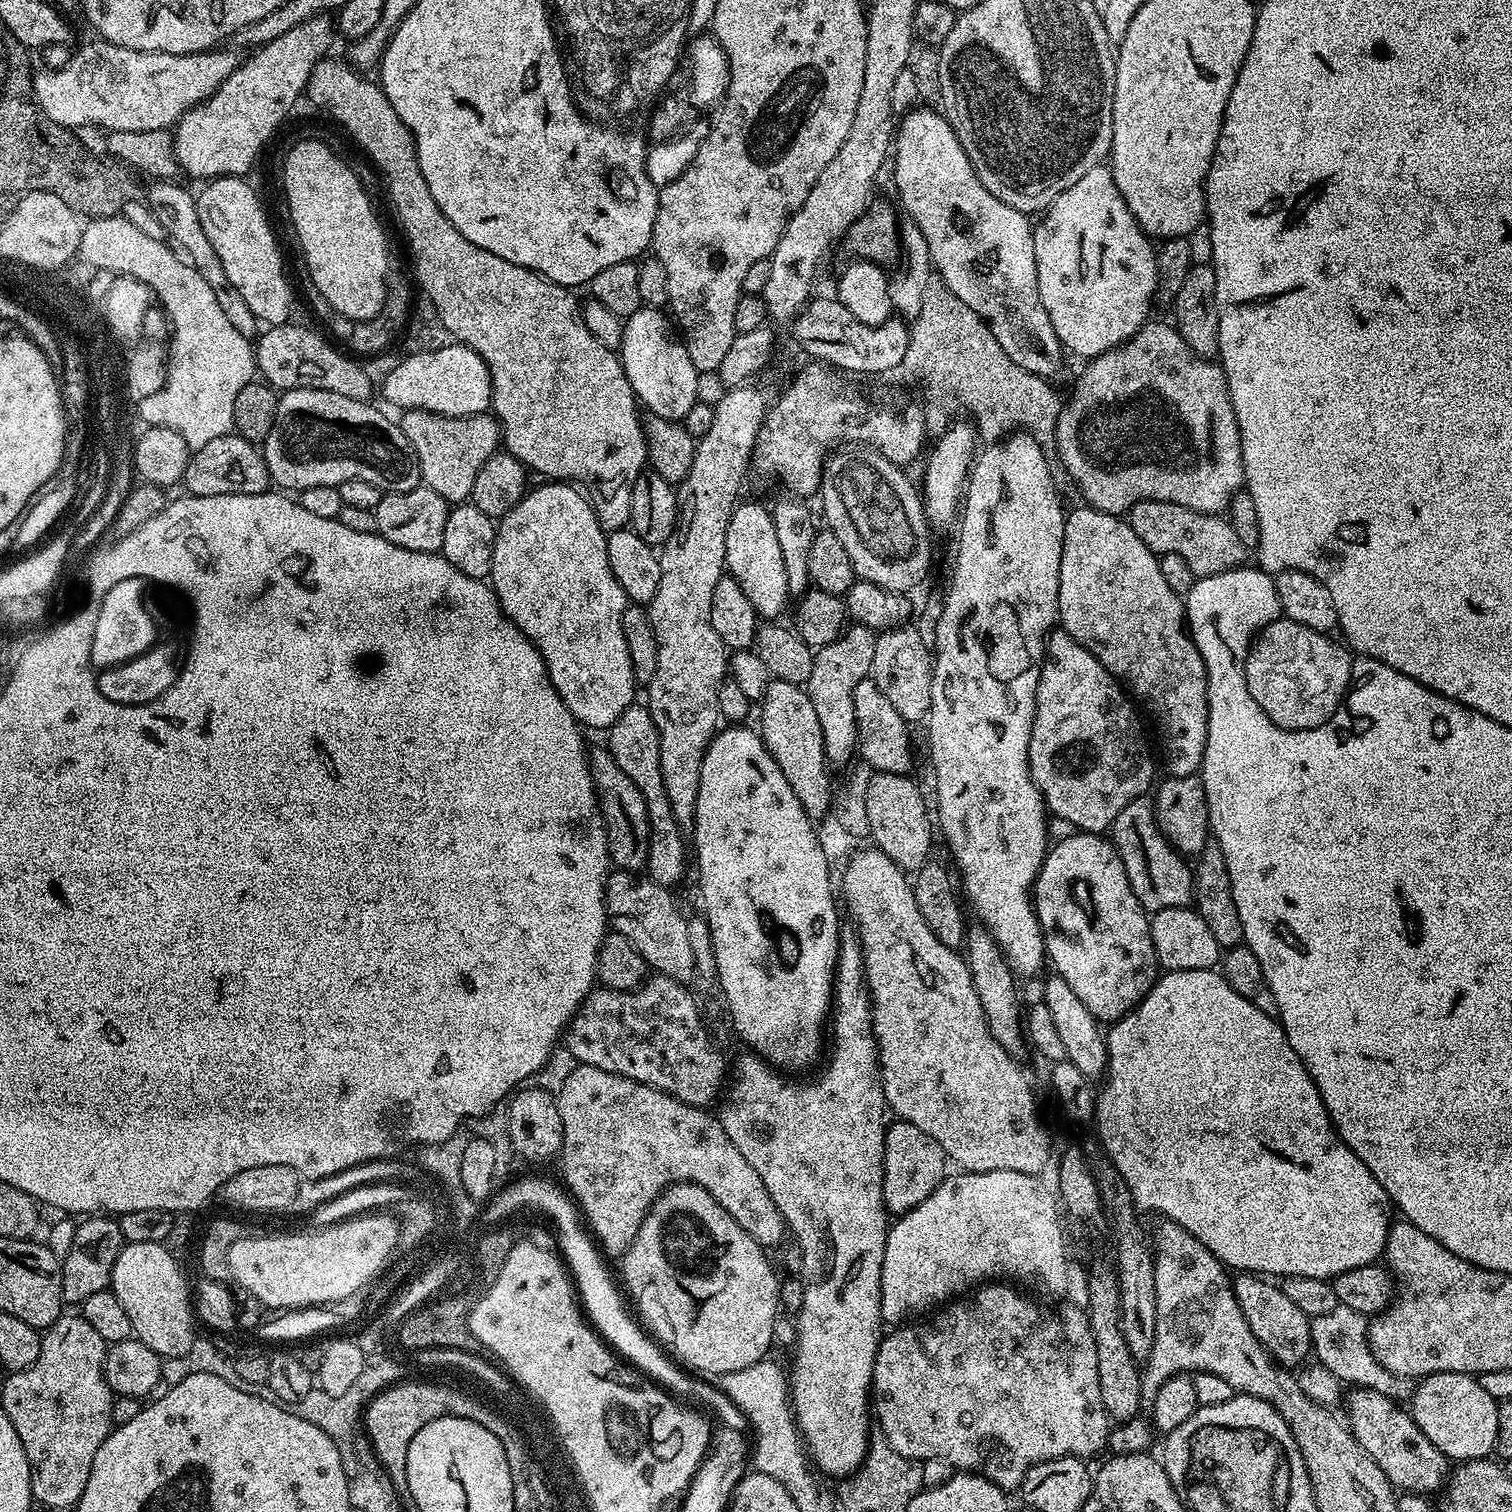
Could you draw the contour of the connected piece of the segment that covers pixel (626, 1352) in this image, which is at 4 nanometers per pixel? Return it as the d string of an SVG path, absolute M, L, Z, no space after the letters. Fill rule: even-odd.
M526 1174L510 1183L497 1192L485 1203L482 1210L482 1220L490 1222L496 1218L502 1218L514 1210L522 1210L522 1206L531 1209L546 1210L550 1215L553 1229L556 1235L556 1244L563 1258L577 1293L579 1294L583 1311L589 1323L596 1328L601 1339L609 1347L620 1355L627 1363L631 1364L637 1371L655 1381L657 1376L664 1374L668 1378L674 1378L674 1374L694 1386L700 1386L700 1378L688 1373L681 1365L678 1365L669 1355L664 1356L658 1348L659 1343L647 1334L641 1323L633 1316L628 1315L624 1306L623 1293L619 1285L615 1284L610 1276L602 1258L599 1247L595 1244L593 1237L583 1224L579 1209L573 1202L567 1191L556 1181L556 1183L542 1174Z

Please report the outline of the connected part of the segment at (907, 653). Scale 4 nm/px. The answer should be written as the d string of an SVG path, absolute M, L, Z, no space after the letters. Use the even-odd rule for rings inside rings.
M915 626L891 628L876 637L870 678L876 683L878 690L886 694L890 706L894 706L894 710L898 710L904 720L923 721L930 710L933 663L934 652L926 648Z

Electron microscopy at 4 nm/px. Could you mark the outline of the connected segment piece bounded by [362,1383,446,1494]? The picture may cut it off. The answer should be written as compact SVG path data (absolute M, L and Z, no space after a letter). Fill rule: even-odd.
M404 1383L386 1387L379 1395L373 1397L363 1413L362 1424L366 1429L367 1437L371 1441L372 1449L377 1458L384 1465L385 1471L392 1479L393 1486L398 1493L407 1493L406 1482L406 1454L414 1434L426 1426L424 1420L430 1422L440 1418L444 1407L446 1394L437 1391L437 1388L414 1387L408 1388Z

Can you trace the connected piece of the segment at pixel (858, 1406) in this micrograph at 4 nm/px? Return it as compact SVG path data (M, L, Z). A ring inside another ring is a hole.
M856 938L841 939L840 953L836 959L836 983L834 985L834 1015L830 1020L830 1052L828 1068L824 1068L813 1080L787 1080L787 1075L773 1068L767 1060L761 1060L755 1054L740 1056L736 1060L736 1069L730 1072L730 1087L723 1093L724 1105L718 1111L718 1119L722 1130L726 1130L726 1138L738 1146L738 1154L754 1166L758 1178L762 1178L762 1186L770 1194L774 1206L778 1206L784 1215L784 1223L790 1229L791 1235L804 1251L804 1266L802 1283L805 1288L805 1298L802 1301L796 1320L796 1357L792 1360L790 1369L790 1407L797 1429L802 1433L802 1440L810 1449L810 1460L817 1464L828 1476L848 1478L864 1463L864 1455L870 1447L868 1436L868 1416L870 1420L870 1389L872 1387L872 1371L874 1358L882 1339L882 1321L880 1319L880 1283L882 1282L882 1258L884 1243L890 1227L890 1213L884 1207L884 1133L886 1131L886 1101L884 1098L884 1081L880 1078L880 1055L876 1049L876 1039L872 1037L872 997L868 994L868 984L864 981L864 955L860 950L860 941Z

